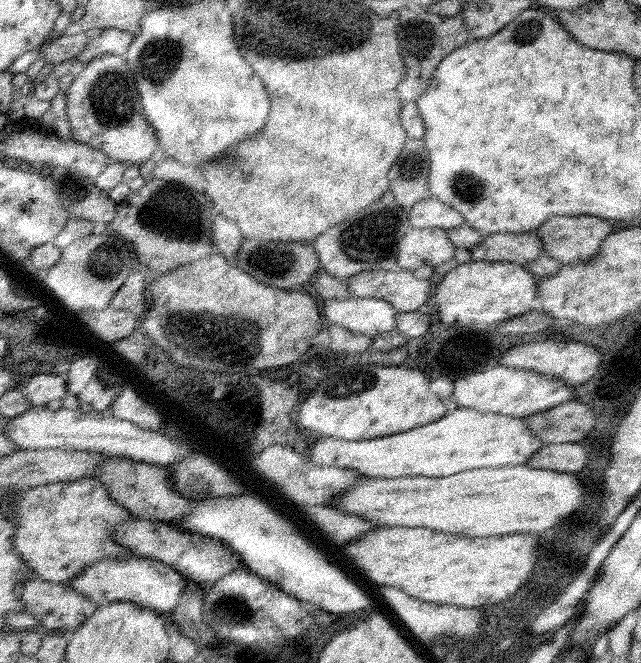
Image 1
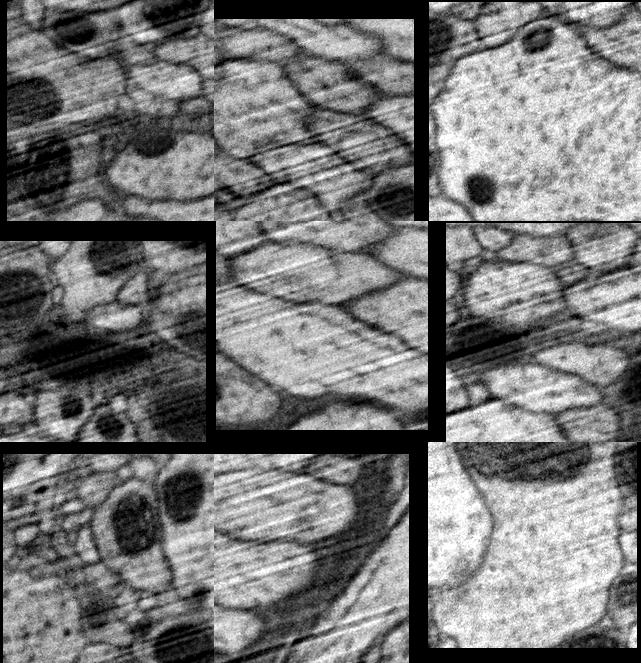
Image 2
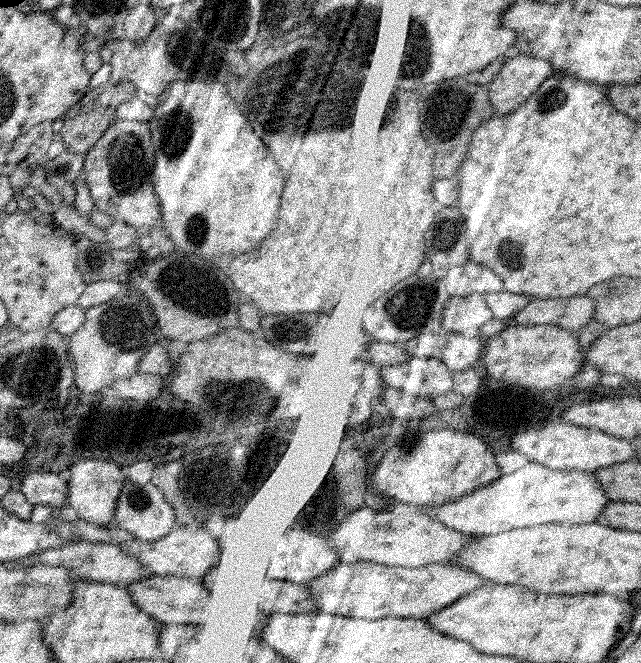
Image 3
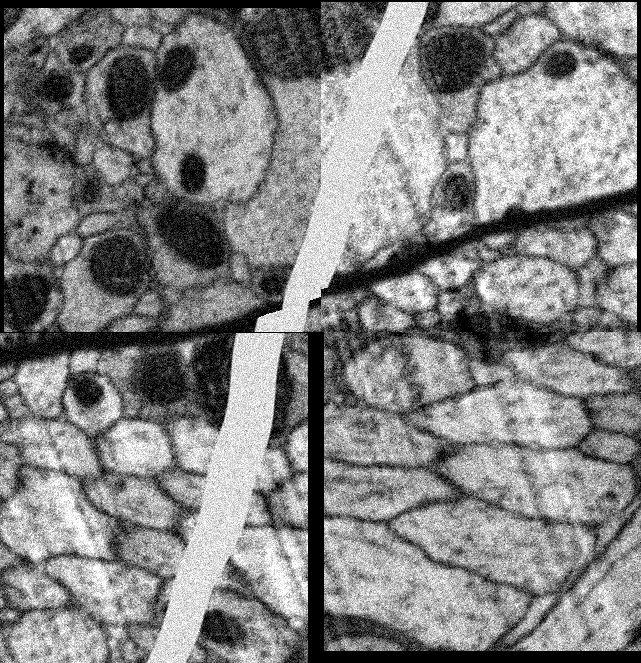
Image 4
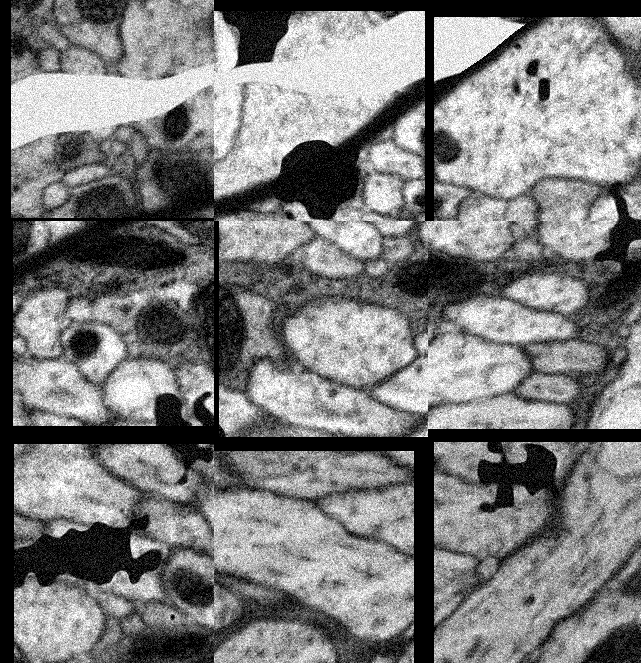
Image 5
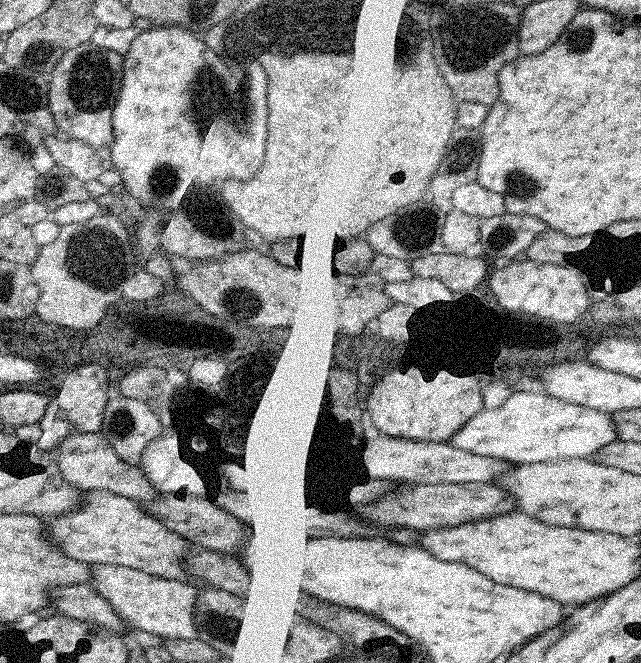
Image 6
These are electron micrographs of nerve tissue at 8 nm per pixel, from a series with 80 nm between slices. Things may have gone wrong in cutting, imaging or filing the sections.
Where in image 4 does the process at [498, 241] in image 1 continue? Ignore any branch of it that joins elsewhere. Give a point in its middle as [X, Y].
[575, 248]

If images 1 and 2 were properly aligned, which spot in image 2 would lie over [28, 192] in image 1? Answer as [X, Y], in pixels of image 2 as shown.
[50, 607]

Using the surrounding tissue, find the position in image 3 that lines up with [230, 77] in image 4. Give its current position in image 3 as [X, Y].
[229, 142]

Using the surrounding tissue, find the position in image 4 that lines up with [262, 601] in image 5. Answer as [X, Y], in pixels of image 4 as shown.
[342, 625]

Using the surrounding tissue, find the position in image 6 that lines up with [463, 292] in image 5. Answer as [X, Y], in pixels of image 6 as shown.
[531, 351]

